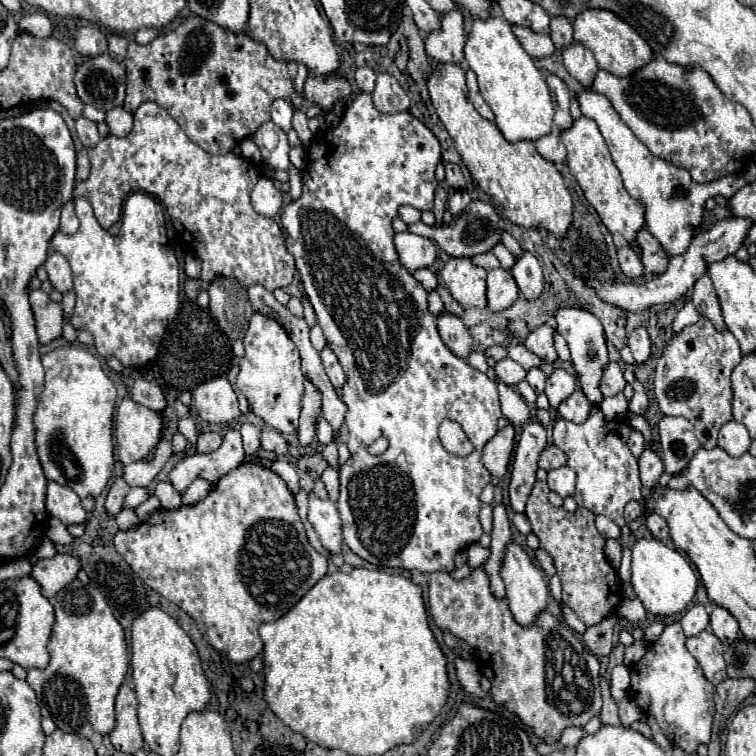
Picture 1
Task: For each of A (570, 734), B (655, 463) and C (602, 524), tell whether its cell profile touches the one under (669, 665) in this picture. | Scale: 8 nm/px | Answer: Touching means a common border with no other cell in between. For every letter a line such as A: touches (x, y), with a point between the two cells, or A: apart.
A: apart
B: apart
C: apart

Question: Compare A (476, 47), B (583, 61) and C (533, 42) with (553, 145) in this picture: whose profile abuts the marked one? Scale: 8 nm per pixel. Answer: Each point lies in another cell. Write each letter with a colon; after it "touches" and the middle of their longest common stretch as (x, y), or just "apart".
A: touches (544, 135)
B: apart
C: apart

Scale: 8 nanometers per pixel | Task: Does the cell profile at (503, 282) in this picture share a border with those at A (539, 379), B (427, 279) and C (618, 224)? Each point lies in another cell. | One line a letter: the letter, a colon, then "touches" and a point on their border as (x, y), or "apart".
A: apart
B: apart
C: apart

